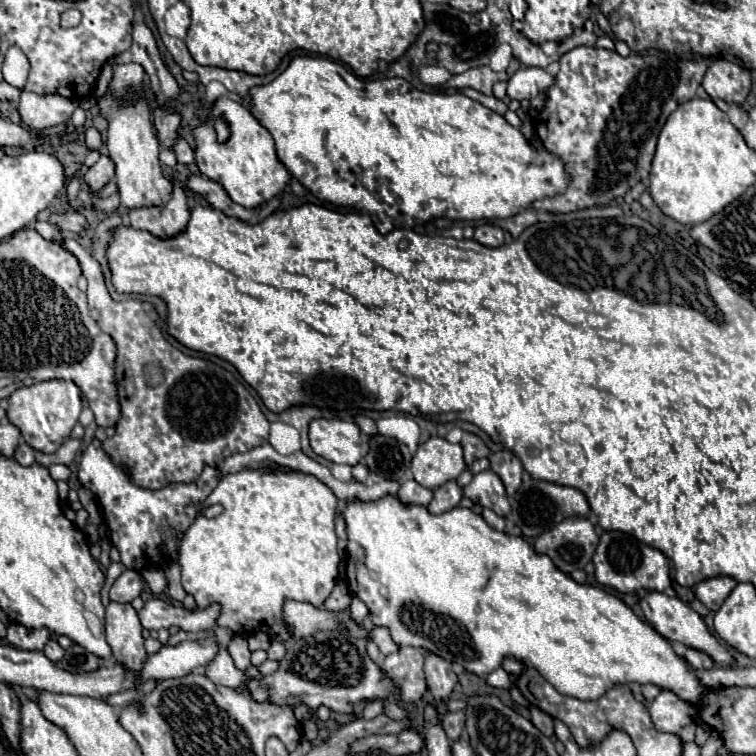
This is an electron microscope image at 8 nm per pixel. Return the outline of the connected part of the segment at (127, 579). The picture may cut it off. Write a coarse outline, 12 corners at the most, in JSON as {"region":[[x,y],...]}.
{"region":[[127,569],[113,583],[111,601],[129,603],[143,591],[143,577]]}

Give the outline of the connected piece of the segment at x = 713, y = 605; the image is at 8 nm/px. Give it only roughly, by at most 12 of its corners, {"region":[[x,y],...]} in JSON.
{"region":[[713,577],[695,587],[709,611],[717,611],[737,581]]}

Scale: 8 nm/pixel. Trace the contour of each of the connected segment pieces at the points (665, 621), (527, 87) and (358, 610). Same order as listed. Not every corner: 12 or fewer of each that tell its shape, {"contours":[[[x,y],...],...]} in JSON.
{"contours":[[[643,591],[645,619],[669,641],[701,649],[721,665],[731,653],[681,599]],[[523,67],[509,79],[507,97],[533,99],[547,91],[553,75]],[[353,597],[351,617],[363,621],[369,615],[367,605]]]}

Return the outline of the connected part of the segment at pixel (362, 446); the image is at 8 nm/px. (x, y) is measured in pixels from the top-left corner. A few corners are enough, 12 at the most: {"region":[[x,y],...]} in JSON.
{"region":[[313,419],[311,449],[357,465],[369,451],[351,421]]}

